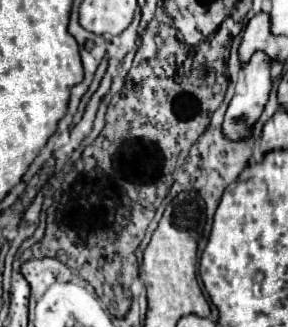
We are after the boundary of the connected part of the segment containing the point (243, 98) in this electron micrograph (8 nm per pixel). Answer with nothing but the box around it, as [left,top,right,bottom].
[223,51,271,139]

